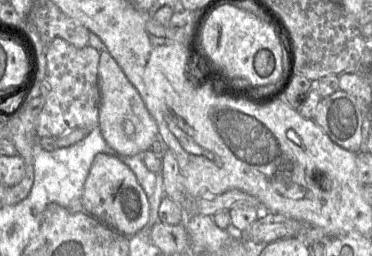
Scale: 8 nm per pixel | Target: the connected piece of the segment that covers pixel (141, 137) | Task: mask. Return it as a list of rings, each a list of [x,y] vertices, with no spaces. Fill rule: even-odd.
[[[106,50],[100,52],[98,80],[100,89],[98,128],[107,145],[122,156],[135,156],[150,150],[151,143],[159,133],[157,123],[136,88]]]

